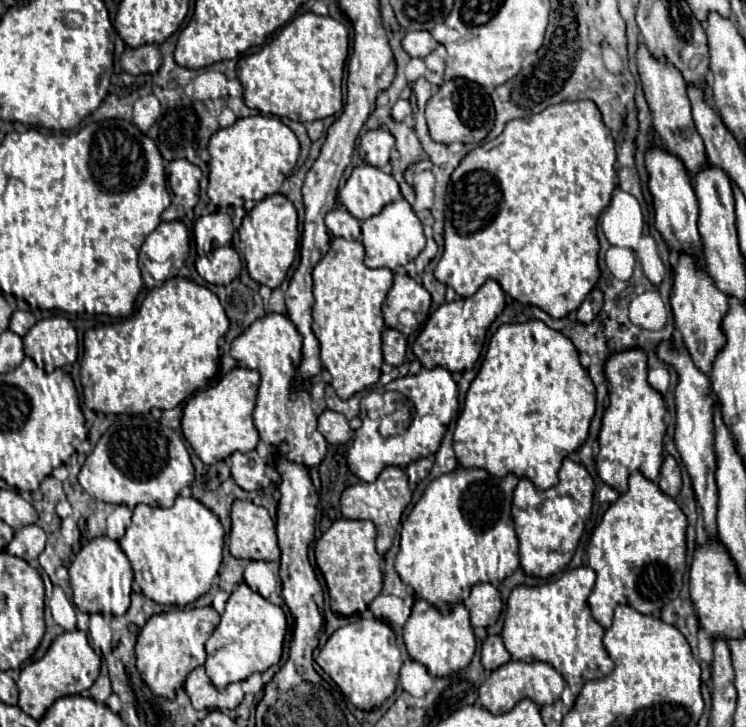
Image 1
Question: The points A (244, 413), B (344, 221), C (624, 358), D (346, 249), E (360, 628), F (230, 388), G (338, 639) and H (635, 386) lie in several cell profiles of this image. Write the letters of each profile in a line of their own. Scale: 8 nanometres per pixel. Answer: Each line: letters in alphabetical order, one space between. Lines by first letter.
A F
B
C H
D
E G

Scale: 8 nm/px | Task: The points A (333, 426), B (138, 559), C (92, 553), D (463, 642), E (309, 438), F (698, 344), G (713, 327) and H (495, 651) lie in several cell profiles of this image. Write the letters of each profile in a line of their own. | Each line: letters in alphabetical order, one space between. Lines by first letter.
A
B
C
D
E
F G
H

